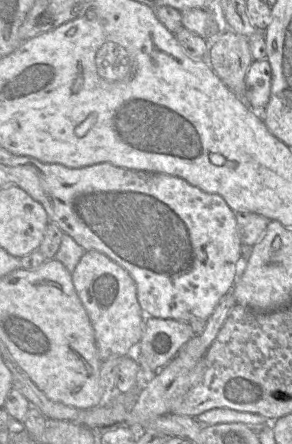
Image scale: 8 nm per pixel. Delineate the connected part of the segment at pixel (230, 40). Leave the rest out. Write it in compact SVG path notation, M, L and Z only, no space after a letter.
M227 29L209 43L208 61L227 88L243 96L246 74L253 61L248 38Z

